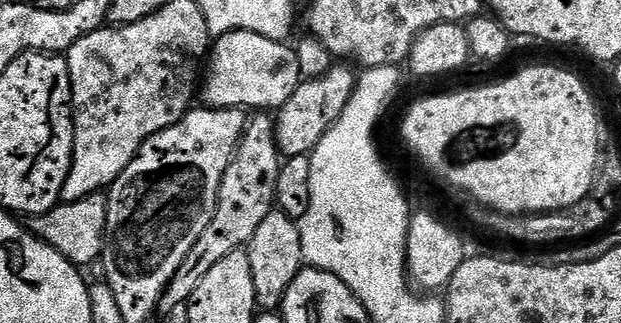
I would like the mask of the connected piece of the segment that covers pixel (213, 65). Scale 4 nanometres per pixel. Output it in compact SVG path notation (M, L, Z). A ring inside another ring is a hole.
M247 30L219 36L207 58L200 89L210 107L274 111L292 97L302 82L297 50L287 42L263 37ZM254 107L254 108L250 108Z

